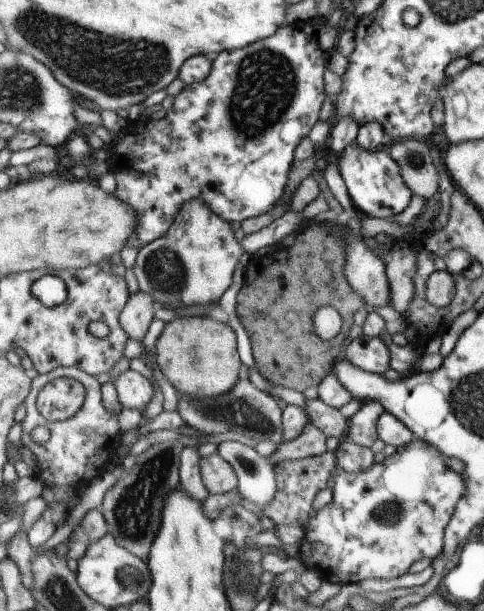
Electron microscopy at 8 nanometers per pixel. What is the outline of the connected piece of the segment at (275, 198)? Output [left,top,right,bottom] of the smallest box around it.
[107,24,341,250]

